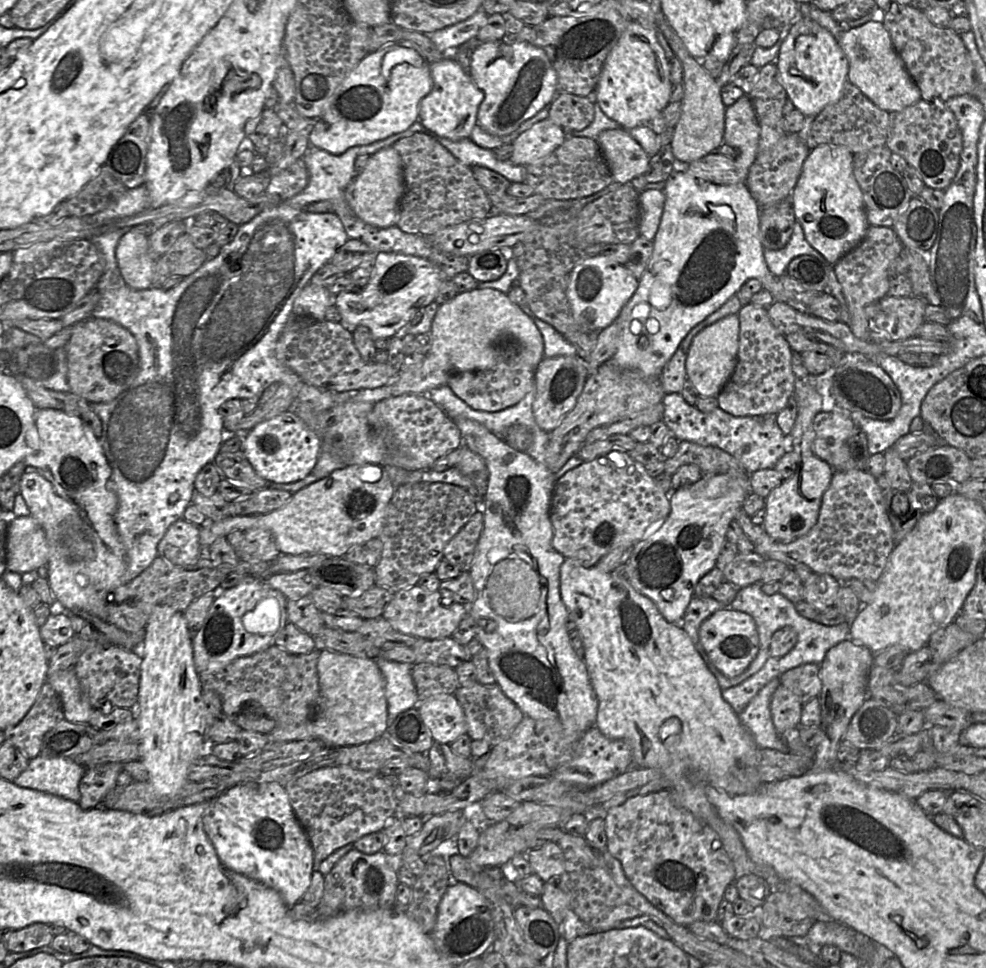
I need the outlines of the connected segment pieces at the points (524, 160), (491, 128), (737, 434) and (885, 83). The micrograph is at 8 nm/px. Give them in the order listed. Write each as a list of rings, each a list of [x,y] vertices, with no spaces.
[[[550,118],[539,121],[514,140],[509,160],[515,165],[527,166],[551,154],[567,135]]]
[[[529,42],[478,44],[471,56],[469,74],[475,85],[485,94],[478,109],[477,124],[488,133],[496,136],[506,136],[516,131],[525,121],[548,106],[558,93],[557,74],[546,53]]]
[[[680,393],[665,394],[662,403],[663,421],[677,440],[720,448],[737,459],[749,474],[761,469],[774,468],[785,452],[793,451],[774,414],[736,417],[719,407],[709,413],[703,413],[695,406],[689,405]]]
[[[870,20],[861,26],[844,29],[839,45],[849,61],[848,80],[880,109],[888,113],[901,111],[921,99],[919,87],[895,51],[881,20]]]

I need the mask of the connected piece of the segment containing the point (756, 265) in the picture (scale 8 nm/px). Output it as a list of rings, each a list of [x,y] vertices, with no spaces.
[[[747,94],[725,109],[724,142],[736,151],[740,182],[718,185],[692,176],[686,169],[675,170],[665,181],[665,204],[660,224],[653,239],[653,253],[638,281],[638,288],[622,308],[616,322],[621,327],[618,348],[611,361],[620,369],[637,371],[646,377],[660,377],[666,363],[679,348],[681,341],[698,323],[718,310],[736,295],[749,279],[758,279],[777,302],[785,302],[799,311],[807,306],[789,298],[778,277],[767,267],[760,241],[760,207],[746,186],[749,168],[756,158],[760,128],[752,102]]]

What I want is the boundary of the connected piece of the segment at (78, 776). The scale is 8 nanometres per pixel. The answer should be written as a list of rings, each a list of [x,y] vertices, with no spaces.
[[[38,755],[30,759],[28,767],[13,781],[29,788],[67,800],[80,800],[79,784],[87,768],[69,757]]]

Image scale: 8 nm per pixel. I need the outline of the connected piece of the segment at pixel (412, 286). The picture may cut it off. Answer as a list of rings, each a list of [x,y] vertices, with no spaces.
[[[380,252],[373,262],[368,284],[359,292],[341,292],[334,297],[334,306],[349,327],[366,326],[376,339],[391,338],[414,315],[433,302],[446,278],[445,272],[431,261],[414,255]]]

